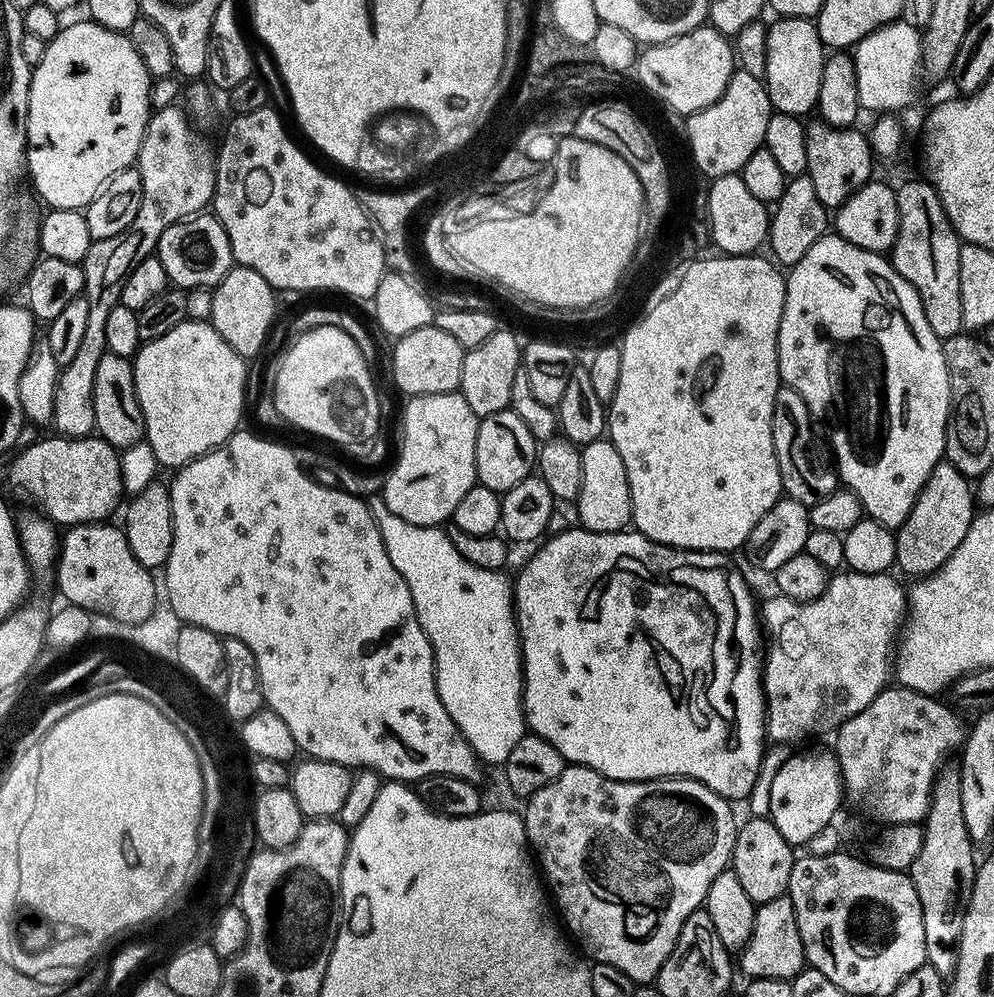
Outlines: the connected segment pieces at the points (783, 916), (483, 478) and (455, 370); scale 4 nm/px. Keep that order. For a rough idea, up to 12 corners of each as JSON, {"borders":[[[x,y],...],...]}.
{"borders":[[[786,894],[759,905],[738,952],[748,978],[791,980],[805,967]],[[511,410],[476,426],[476,478],[497,494],[533,475],[538,441]],[[446,330],[395,341],[405,397],[459,389],[464,349]]]}

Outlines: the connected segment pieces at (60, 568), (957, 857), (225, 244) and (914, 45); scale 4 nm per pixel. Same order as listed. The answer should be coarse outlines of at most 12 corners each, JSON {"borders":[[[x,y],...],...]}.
{"borders":[[[73,524],[58,544],[63,598],[136,625],[151,571],[123,527]],[[960,770],[939,773],[908,869],[928,964],[956,969],[976,848]],[[212,214],[172,224],[154,255],[181,290],[215,289],[234,267]],[[901,18],[854,46],[861,109],[916,96],[924,46]]]}

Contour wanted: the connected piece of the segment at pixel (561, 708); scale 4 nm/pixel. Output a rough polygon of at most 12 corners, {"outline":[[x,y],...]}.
{"outline":[[570,526],[514,576],[568,764],[747,798],[762,620],[722,552]]}

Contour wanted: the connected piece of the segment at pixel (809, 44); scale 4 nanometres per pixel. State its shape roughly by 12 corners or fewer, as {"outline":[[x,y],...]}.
{"outline":[[812,20],[768,24],[764,87],[775,111],[818,102],[826,49]]}

